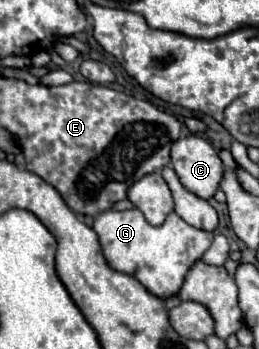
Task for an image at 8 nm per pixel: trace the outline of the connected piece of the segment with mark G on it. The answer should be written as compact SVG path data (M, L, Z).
M138 208L124 212L106 210L94 220L94 230L100 238L100 246L108 264L118 272L134 276L152 294L164 300L178 294L186 272L194 262L202 258L214 240L214 232L198 230L186 224L176 212L170 212L162 226L152 226L146 222Z

